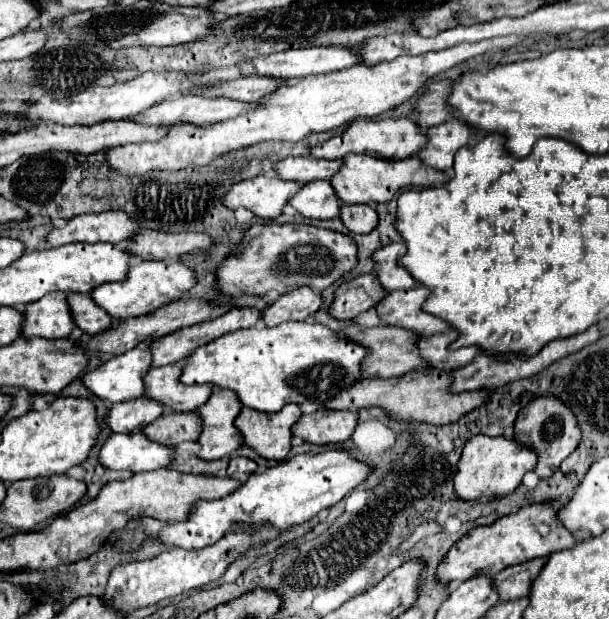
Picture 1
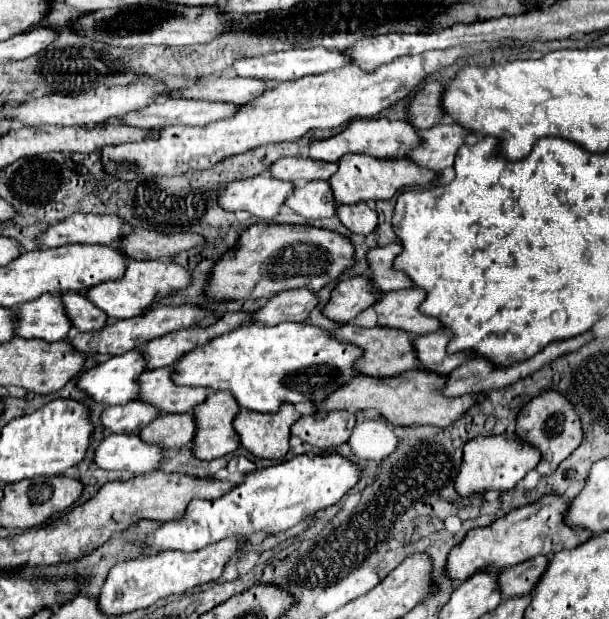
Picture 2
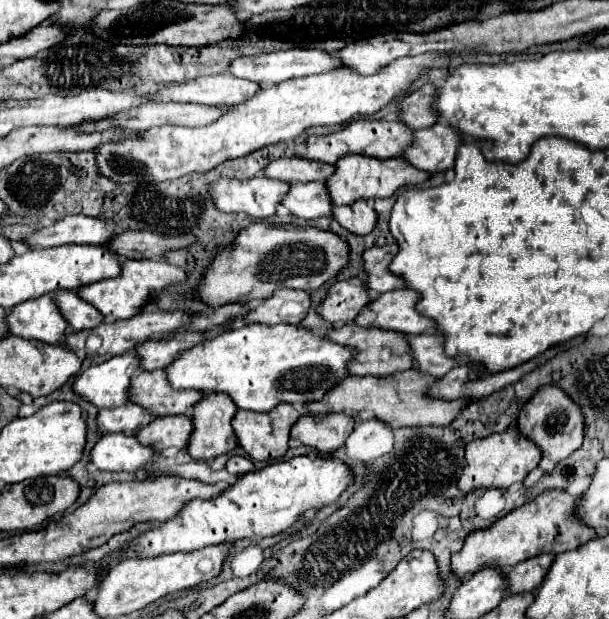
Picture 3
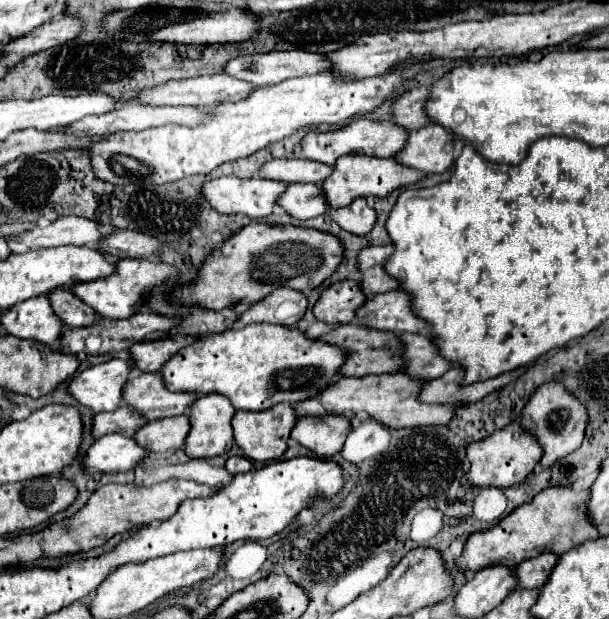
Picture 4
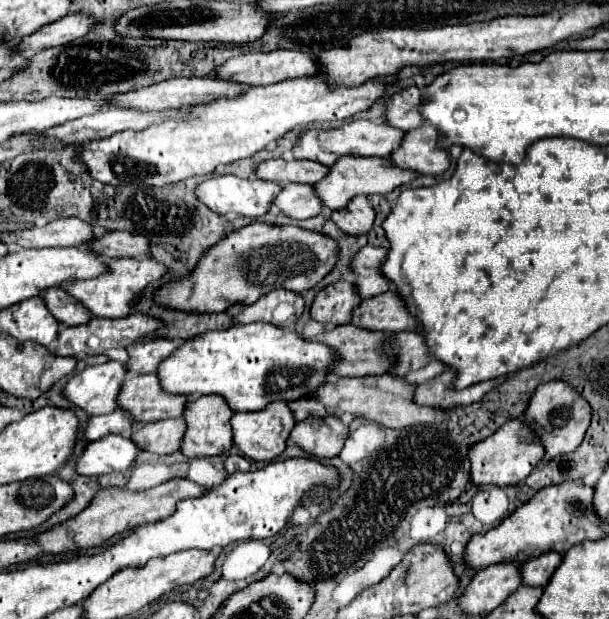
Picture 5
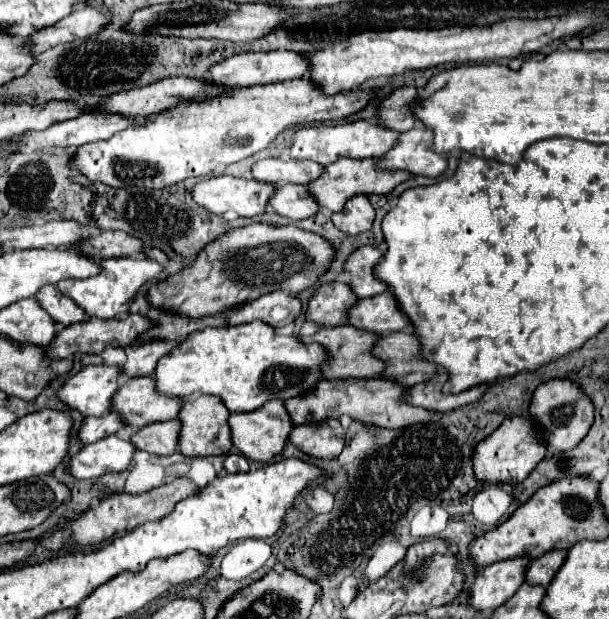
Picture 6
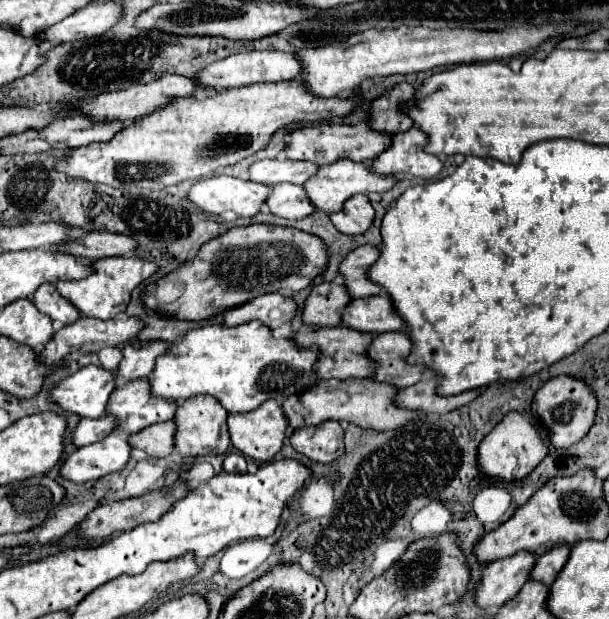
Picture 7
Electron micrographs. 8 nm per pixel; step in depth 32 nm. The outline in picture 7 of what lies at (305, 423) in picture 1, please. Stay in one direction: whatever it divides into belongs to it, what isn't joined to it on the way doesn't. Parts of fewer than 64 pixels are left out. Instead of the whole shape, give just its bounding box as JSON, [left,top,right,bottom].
[290,420,344,464]

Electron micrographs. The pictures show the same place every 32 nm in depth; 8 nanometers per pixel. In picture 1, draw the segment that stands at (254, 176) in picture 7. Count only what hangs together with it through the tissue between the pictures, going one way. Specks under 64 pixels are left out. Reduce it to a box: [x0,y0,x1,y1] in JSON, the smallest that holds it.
[276,156,340,184]

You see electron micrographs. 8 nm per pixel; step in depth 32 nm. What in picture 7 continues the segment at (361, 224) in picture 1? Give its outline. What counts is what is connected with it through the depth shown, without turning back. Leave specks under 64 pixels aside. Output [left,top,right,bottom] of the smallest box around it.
[330,194,374,234]

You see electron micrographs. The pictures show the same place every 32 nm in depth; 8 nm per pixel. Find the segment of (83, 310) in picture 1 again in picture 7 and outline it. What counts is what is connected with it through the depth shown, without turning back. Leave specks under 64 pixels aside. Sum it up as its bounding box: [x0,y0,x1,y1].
[32,284,80,324]

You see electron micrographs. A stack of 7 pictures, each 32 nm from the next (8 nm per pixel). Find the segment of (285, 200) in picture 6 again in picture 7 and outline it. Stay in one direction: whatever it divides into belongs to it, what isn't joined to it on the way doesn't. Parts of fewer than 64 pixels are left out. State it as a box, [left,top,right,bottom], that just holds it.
[266,184,312,220]

